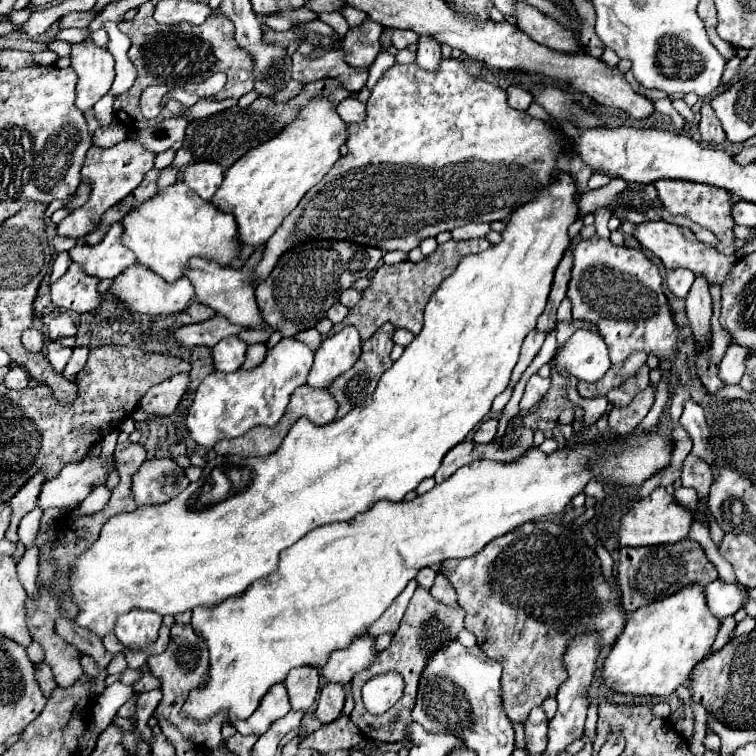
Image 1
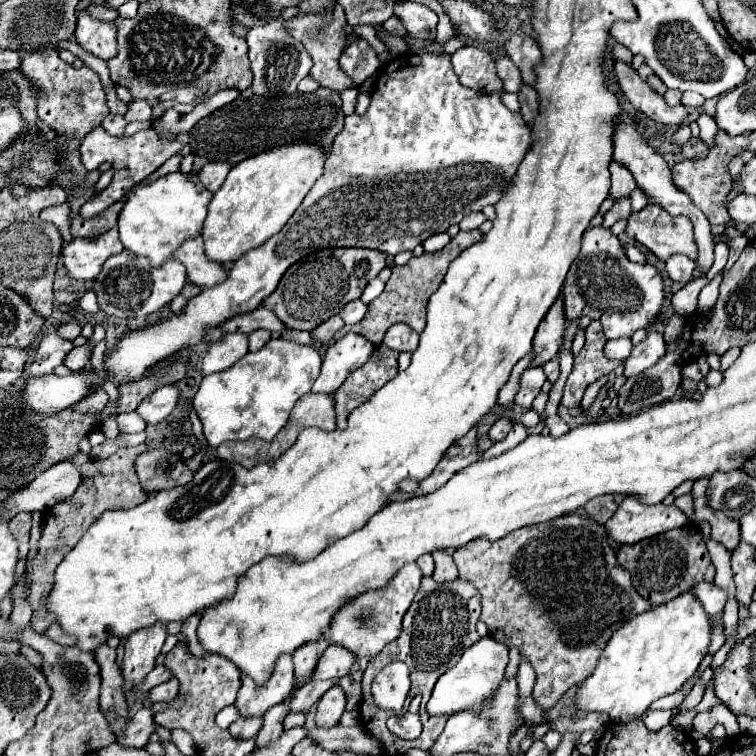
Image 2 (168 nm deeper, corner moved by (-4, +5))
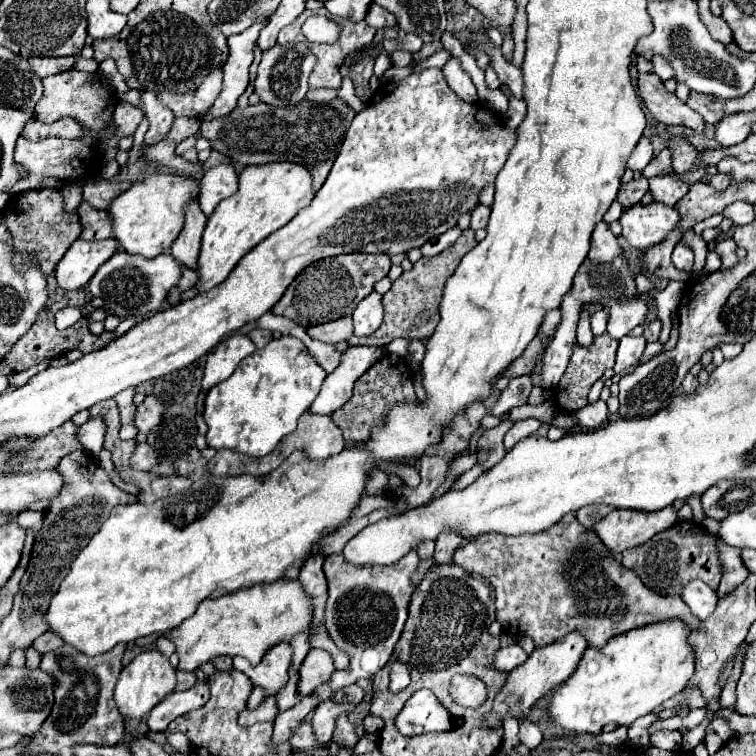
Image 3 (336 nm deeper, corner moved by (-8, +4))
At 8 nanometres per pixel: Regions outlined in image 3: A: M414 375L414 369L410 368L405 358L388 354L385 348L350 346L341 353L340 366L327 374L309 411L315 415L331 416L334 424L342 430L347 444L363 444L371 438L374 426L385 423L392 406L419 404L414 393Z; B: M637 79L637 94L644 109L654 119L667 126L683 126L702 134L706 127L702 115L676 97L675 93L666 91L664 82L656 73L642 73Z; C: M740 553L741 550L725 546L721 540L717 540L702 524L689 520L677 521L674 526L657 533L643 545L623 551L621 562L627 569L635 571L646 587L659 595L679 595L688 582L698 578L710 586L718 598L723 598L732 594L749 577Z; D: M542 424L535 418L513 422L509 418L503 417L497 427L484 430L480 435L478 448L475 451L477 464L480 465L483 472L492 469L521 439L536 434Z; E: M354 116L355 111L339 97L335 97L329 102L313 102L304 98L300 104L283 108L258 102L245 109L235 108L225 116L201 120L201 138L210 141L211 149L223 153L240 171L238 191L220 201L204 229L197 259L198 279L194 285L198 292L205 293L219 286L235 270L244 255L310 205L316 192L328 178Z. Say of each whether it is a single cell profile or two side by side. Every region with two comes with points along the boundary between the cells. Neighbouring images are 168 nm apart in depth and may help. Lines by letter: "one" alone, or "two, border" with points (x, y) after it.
A: two, border (386, 353), (355, 381), (350, 398), (331, 416)
B: one
C: two, border (717, 540), (716, 546), (719, 553), (721, 577), (716, 591)
D: two, border (514, 422), (502, 439), (503, 447), (507, 451)
E: two, border (239, 169), (245, 165), (265, 165), (274, 161), (295, 162), (311, 175), (314, 194)

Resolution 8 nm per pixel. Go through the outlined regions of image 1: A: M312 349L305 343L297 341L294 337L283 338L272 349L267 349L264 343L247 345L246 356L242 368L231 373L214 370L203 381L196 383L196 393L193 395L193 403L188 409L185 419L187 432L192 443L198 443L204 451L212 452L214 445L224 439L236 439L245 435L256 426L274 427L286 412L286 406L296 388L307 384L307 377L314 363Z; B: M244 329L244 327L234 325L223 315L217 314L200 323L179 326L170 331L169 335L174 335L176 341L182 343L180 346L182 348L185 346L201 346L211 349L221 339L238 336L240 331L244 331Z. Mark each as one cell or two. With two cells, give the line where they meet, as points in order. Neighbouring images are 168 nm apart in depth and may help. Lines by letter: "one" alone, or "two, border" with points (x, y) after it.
A: two, border (267, 349), (262, 361), (257, 366), (250, 369), (242, 368)
B: one

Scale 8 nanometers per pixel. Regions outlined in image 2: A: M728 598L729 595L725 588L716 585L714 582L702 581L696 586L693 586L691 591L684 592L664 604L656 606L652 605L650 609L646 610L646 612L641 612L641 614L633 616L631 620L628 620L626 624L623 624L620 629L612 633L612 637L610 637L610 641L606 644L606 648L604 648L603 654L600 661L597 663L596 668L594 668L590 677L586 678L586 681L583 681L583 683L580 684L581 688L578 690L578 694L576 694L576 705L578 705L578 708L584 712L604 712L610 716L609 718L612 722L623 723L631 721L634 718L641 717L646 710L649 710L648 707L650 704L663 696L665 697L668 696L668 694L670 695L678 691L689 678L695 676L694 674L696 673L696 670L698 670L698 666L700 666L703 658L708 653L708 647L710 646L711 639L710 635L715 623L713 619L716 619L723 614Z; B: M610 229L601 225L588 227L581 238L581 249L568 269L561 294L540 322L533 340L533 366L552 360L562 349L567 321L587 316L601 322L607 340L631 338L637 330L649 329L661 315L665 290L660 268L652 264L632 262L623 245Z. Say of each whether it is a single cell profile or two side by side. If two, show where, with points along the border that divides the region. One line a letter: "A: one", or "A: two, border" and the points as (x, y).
A: two, border (691, 590), (703, 608), (713, 618)
B: two, border (562, 292), (563, 312), (567, 320)

